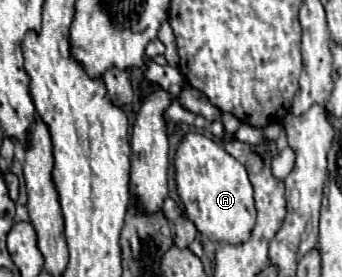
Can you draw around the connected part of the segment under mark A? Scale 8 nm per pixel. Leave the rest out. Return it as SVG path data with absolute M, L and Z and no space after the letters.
M187 132L177 144L173 166L177 194L187 218L195 224L195 228L211 242L245 242L255 226L255 206L253 188L243 164L239 164L229 152L223 150L223 146L205 134Z

